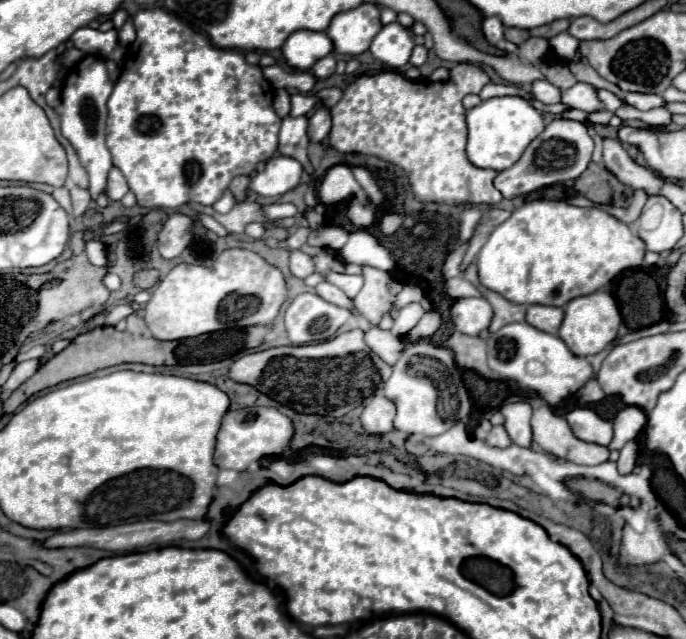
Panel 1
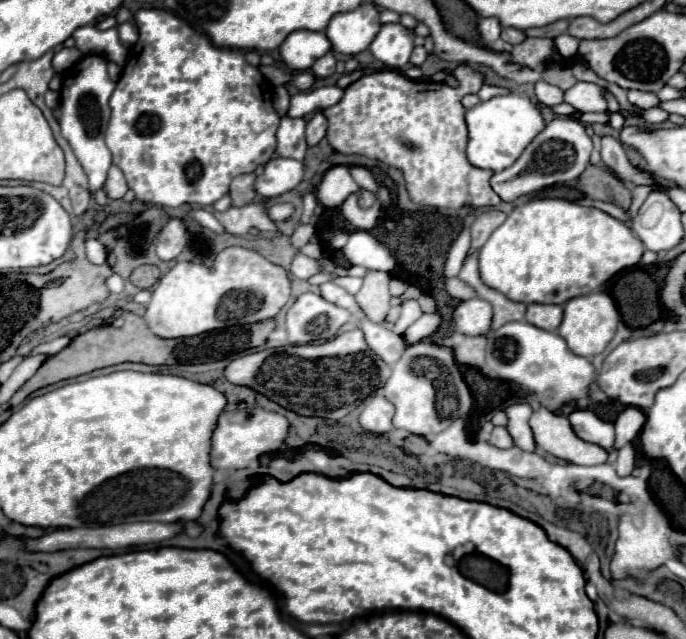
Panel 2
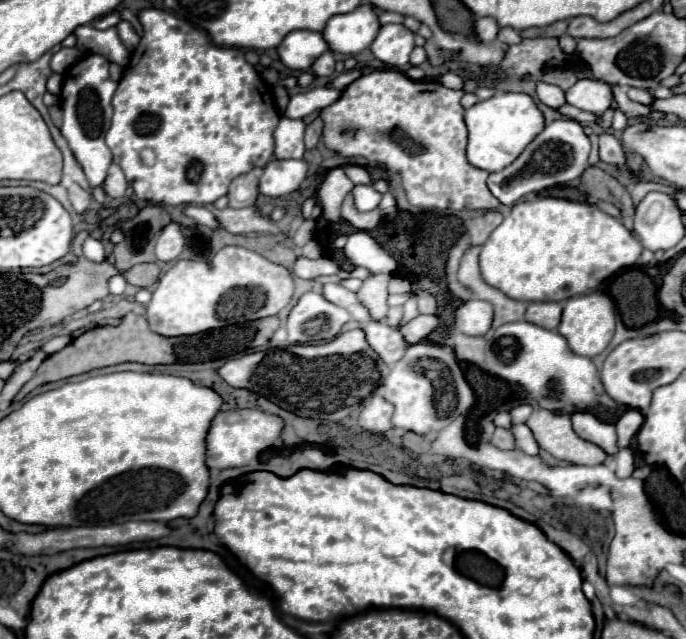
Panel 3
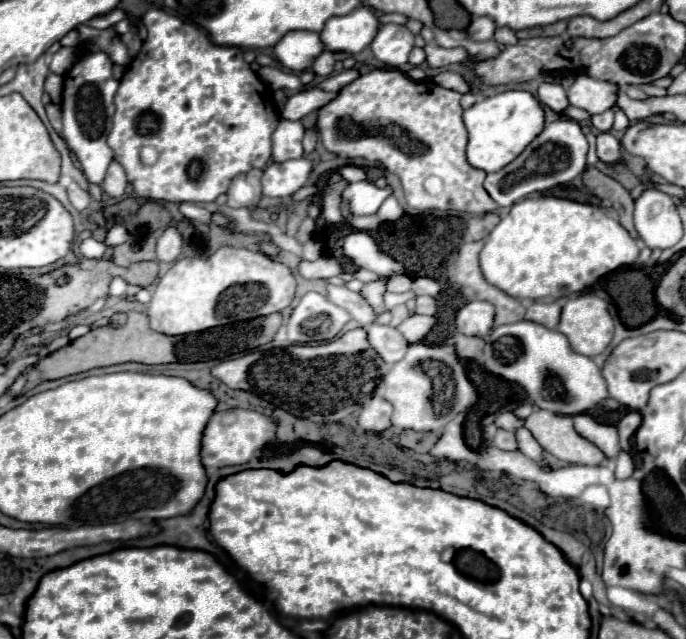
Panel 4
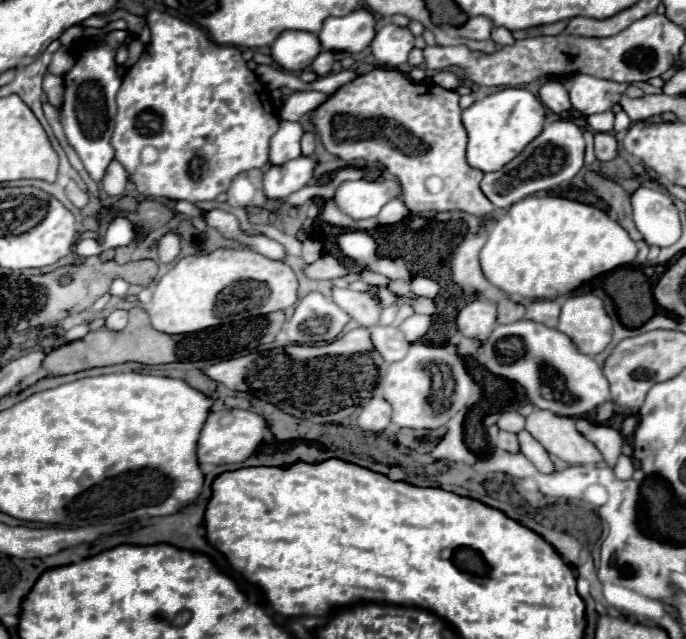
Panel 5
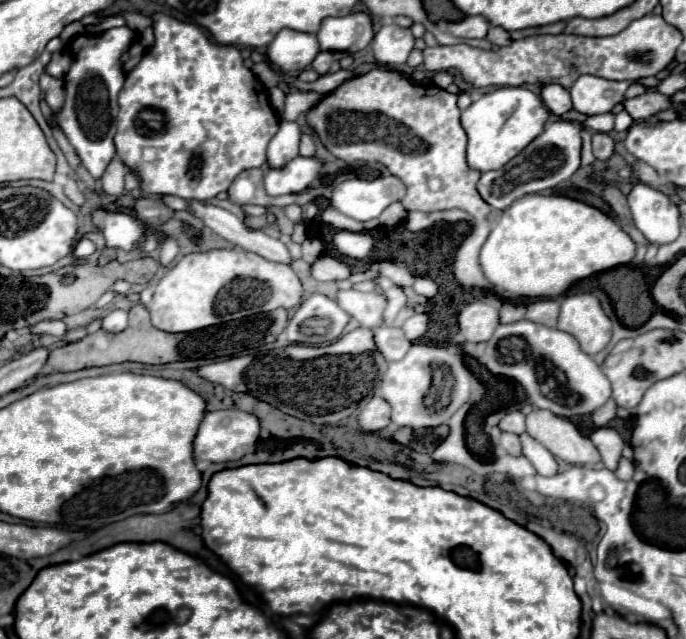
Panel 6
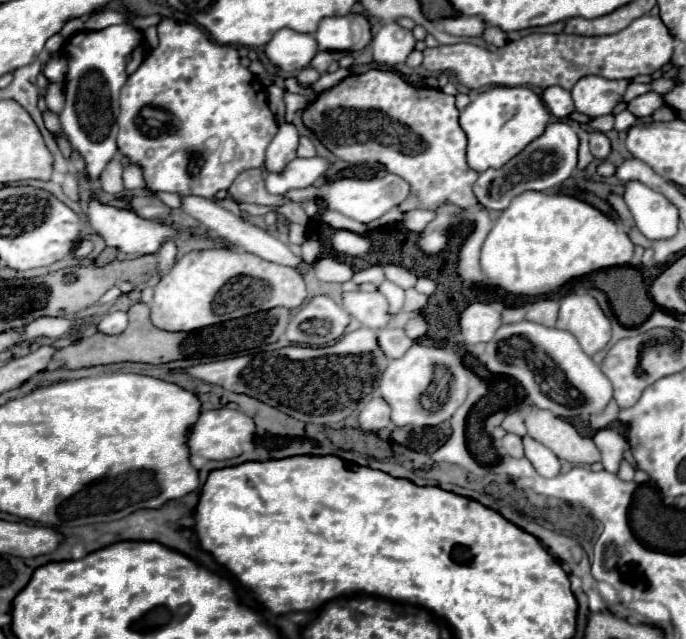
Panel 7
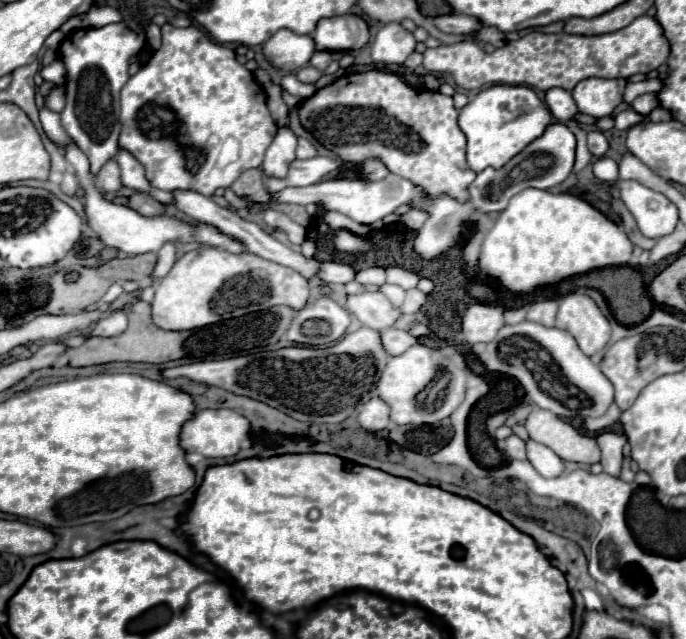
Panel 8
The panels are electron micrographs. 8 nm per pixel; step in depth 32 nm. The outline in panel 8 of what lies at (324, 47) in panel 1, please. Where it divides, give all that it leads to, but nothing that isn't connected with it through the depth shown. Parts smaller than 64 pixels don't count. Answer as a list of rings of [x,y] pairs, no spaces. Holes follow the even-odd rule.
[[[284,28],[278,30],[268,42],[264,42],[262,52],[272,66],[284,72],[296,72],[308,66],[312,54],[316,52],[316,44],[312,36],[296,34]]]

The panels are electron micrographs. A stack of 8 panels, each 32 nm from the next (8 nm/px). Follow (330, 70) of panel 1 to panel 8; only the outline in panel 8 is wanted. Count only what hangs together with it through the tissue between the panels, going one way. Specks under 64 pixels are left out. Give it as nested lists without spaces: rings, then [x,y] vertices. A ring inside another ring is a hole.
[[[316,52],[316,54],[312,56],[312,60],[310,60],[310,64],[312,64],[314,68],[318,68],[320,72],[324,72],[330,62],[332,62],[332,54],[330,54],[330,52]]]

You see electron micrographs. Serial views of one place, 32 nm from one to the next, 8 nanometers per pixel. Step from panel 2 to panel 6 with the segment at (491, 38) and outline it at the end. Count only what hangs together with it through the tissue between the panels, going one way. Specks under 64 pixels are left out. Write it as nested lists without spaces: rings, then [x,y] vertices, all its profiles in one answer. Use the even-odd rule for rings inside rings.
[[[466,16],[462,22],[448,24],[448,30],[460,38],[486,38],[490,22],[484,16]]]

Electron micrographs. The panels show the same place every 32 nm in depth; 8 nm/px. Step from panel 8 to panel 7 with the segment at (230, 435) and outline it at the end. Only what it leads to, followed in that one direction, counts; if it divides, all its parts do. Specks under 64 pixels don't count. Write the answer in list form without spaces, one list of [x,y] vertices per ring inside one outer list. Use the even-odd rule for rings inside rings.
[[[204,410],[200,414],[200,420],[190,432],[190,452],[194,456],[202,456],[206,460],[230,460],[238,458],[242,454],[242,444],[252,442],[256,436],[256,422],[238,410]]]

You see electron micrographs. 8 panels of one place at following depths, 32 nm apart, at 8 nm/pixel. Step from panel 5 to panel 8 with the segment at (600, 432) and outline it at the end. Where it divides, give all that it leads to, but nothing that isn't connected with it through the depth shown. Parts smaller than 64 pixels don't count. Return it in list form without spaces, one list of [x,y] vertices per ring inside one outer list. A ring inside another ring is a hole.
[[[602,432],[596,436],[596,442],[602,450],[602,460],[600,464],[604,466],[606,474],[618,476],[620,474],[620,466],[622,466],[622,448],[626,444],[626,436],[616,434],[616,432]]]

